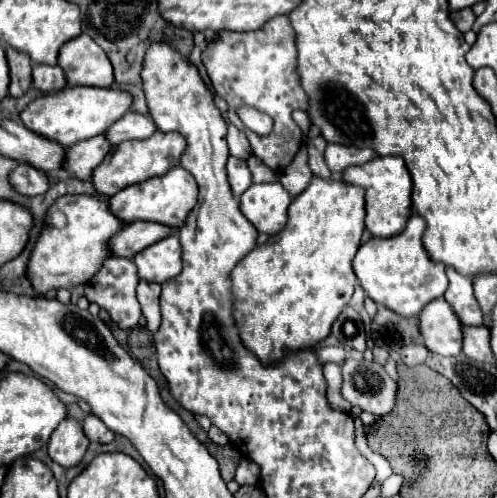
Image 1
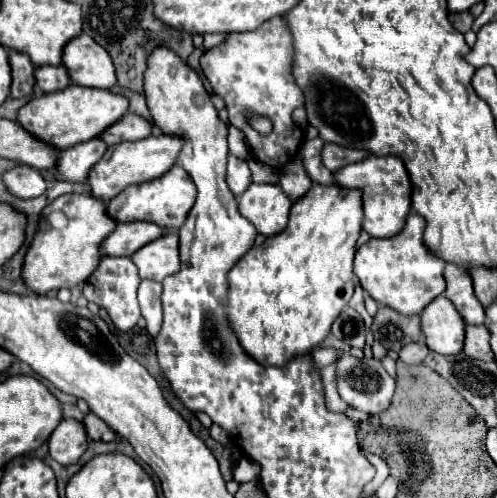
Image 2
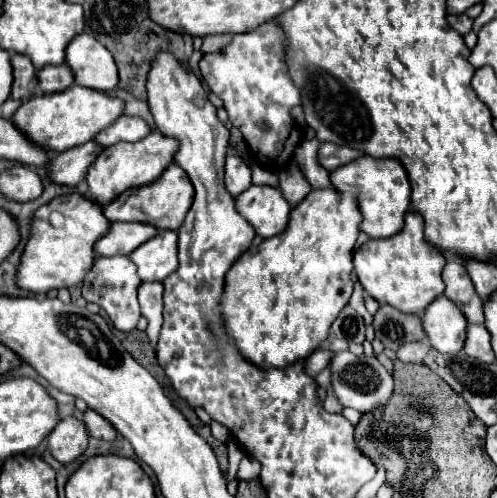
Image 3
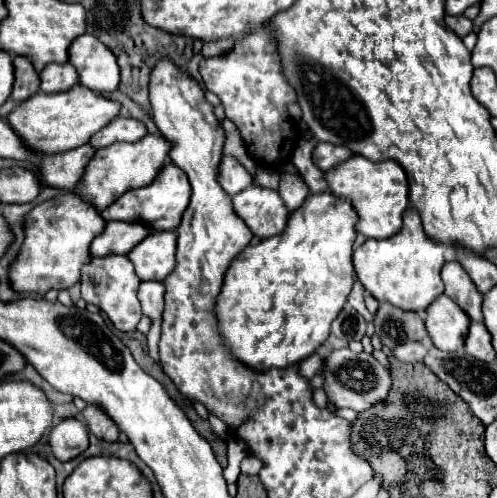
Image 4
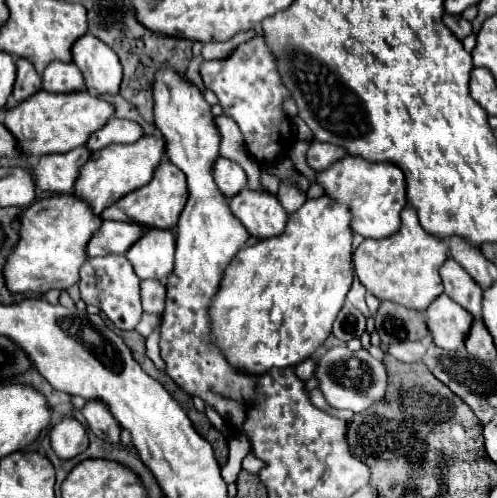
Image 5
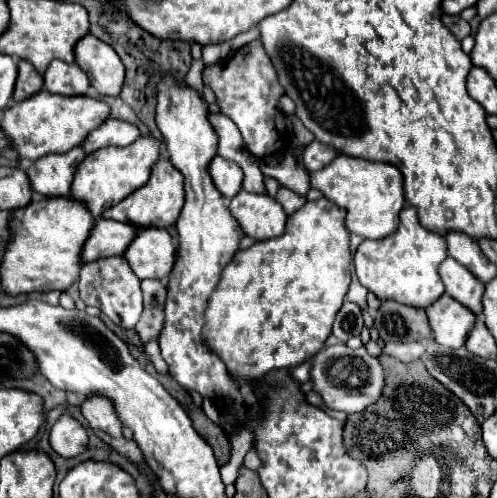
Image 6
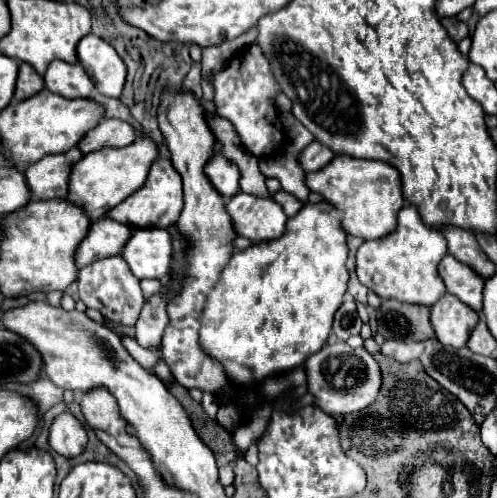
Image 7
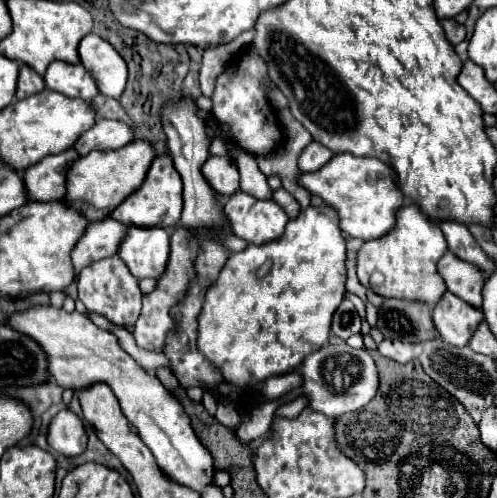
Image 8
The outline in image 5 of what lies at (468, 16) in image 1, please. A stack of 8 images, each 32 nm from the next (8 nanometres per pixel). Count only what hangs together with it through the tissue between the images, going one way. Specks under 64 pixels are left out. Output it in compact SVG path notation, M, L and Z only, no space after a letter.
M444 14L442 16L444 24L452 30L452 34L458 38L458 40L464 40L470 32L472 32L472 26L468 20L464 20L462 16L452 16L452 14Z

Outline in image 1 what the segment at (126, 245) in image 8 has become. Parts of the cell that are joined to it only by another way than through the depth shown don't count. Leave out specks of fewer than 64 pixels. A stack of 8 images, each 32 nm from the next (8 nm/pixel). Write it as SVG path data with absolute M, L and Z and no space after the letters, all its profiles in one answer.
M174 232L158 240L156 244L150 244L148 248L140 250L134 256L134 264L138 266L140 278L158 284L178 276L182 270L182 250L178 242L178 234Z

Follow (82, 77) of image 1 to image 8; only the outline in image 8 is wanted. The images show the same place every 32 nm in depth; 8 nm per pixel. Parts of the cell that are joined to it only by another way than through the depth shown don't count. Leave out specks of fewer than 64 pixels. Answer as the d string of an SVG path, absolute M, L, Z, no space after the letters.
M88 34L86 38L82 38L78 50L80 62L96 80L98 90L108 98L118 100L128 80L128 68L124 58L120 58L110 42L96 34Z

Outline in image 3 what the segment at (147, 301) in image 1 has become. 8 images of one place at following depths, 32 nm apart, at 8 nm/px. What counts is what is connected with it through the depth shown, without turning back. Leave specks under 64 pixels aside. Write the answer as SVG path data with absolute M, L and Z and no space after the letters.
M142 282L138 288L138 302L142 308L142 316L148 318L146 334L154 350L162 326L162 294L164 294L164 286L160 282Z

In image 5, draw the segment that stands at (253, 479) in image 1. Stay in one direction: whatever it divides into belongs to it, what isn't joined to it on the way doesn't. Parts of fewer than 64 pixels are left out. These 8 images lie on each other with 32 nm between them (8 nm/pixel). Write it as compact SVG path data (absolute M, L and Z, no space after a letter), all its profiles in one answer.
M252 451L249 452L242 461L242 469L248 470L254 474L258 473L262 466L263 462L257 458Z

